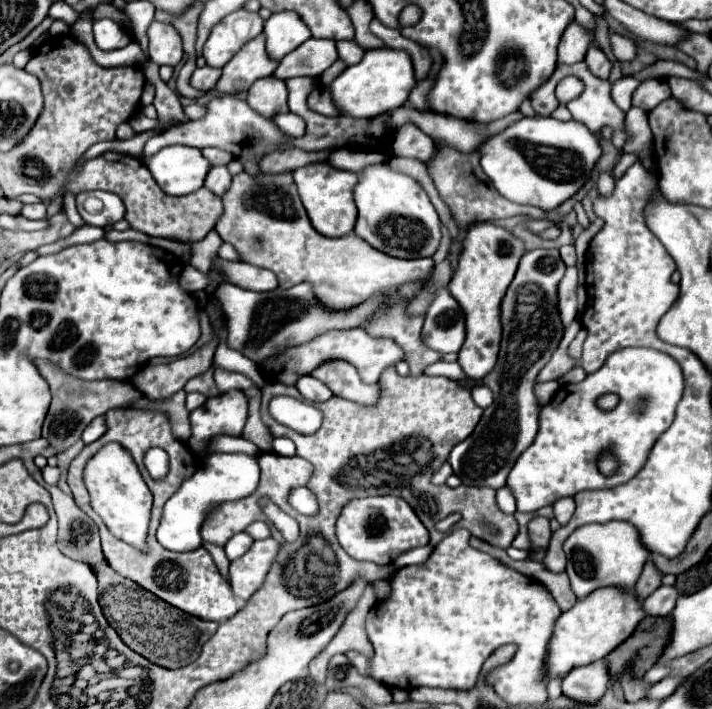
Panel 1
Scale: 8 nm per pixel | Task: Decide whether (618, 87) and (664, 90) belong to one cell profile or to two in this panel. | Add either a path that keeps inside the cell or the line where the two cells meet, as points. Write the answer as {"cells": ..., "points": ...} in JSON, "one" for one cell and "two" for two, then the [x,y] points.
{"cells":"two","points":[[631,106],[632,95],[634,94],[634,91],[640,86],[641,80]]}

